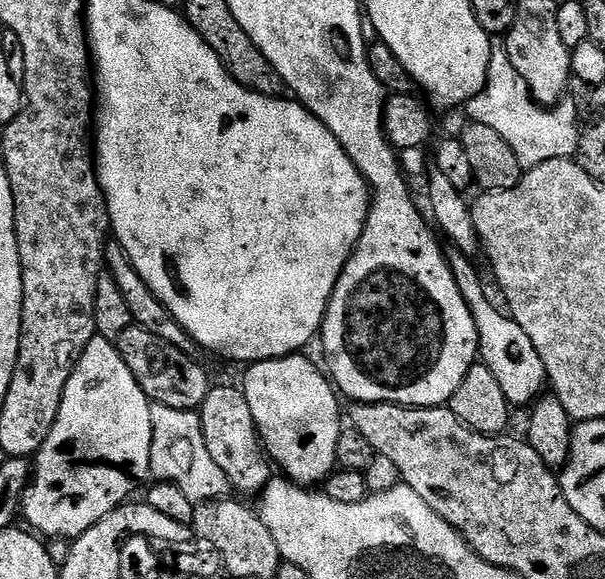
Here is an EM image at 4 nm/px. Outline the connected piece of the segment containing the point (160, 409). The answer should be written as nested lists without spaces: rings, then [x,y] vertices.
[[[152,404],[151,422],[151,477],[155,481],[168,481],[181,487],[181,491],[185,491],[185,495],[189,495],[189,499],[196,503],[217,501],[228,496],[225,471],[221,471],[221,467],[217,467],[213,459],[209,459],[198,412]]]

